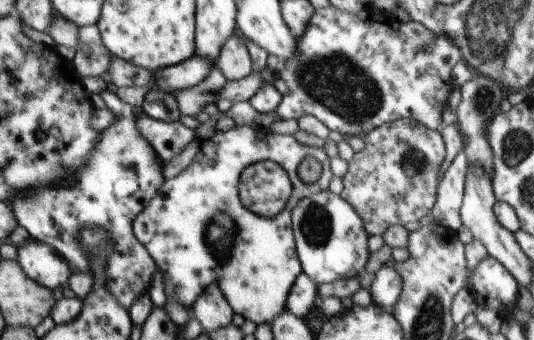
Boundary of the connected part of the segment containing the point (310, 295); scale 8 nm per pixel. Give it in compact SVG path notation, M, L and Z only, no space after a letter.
M304 272L298 275L290 289L285 308L294 316L306 320L316 304L317 284Z

